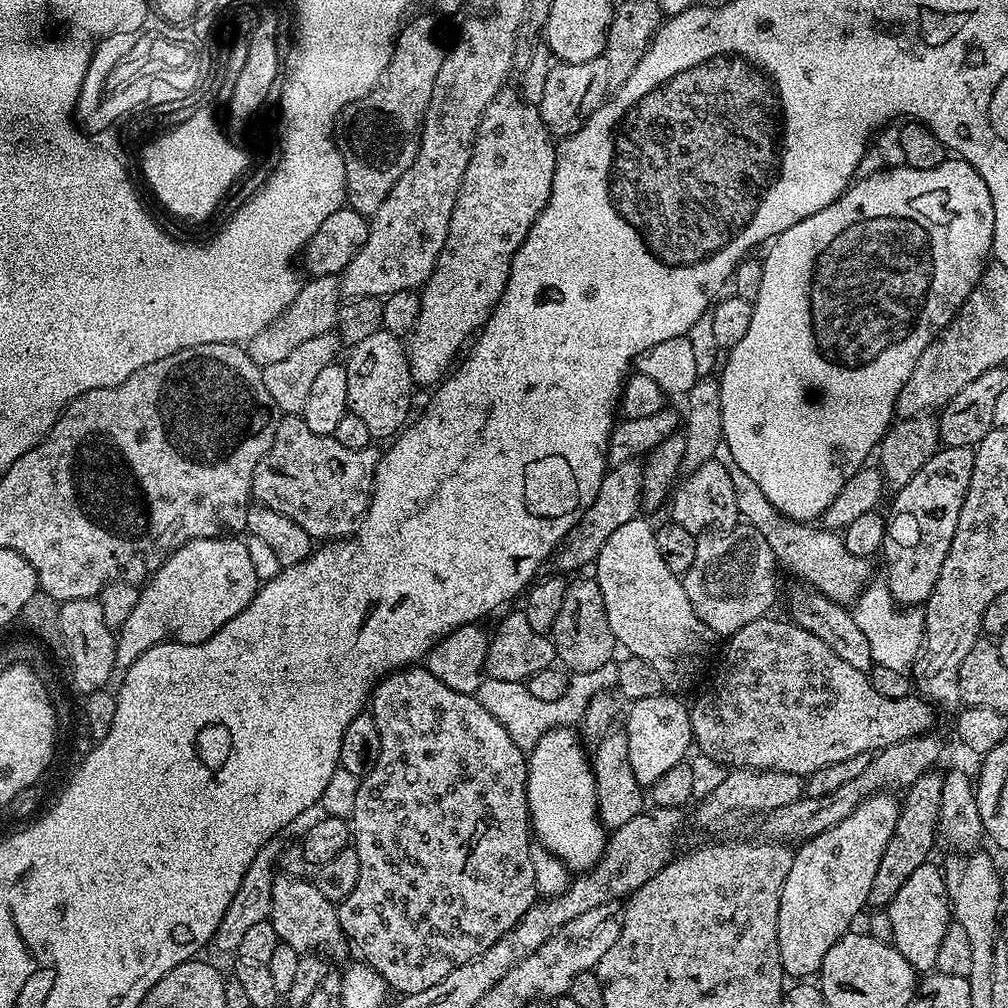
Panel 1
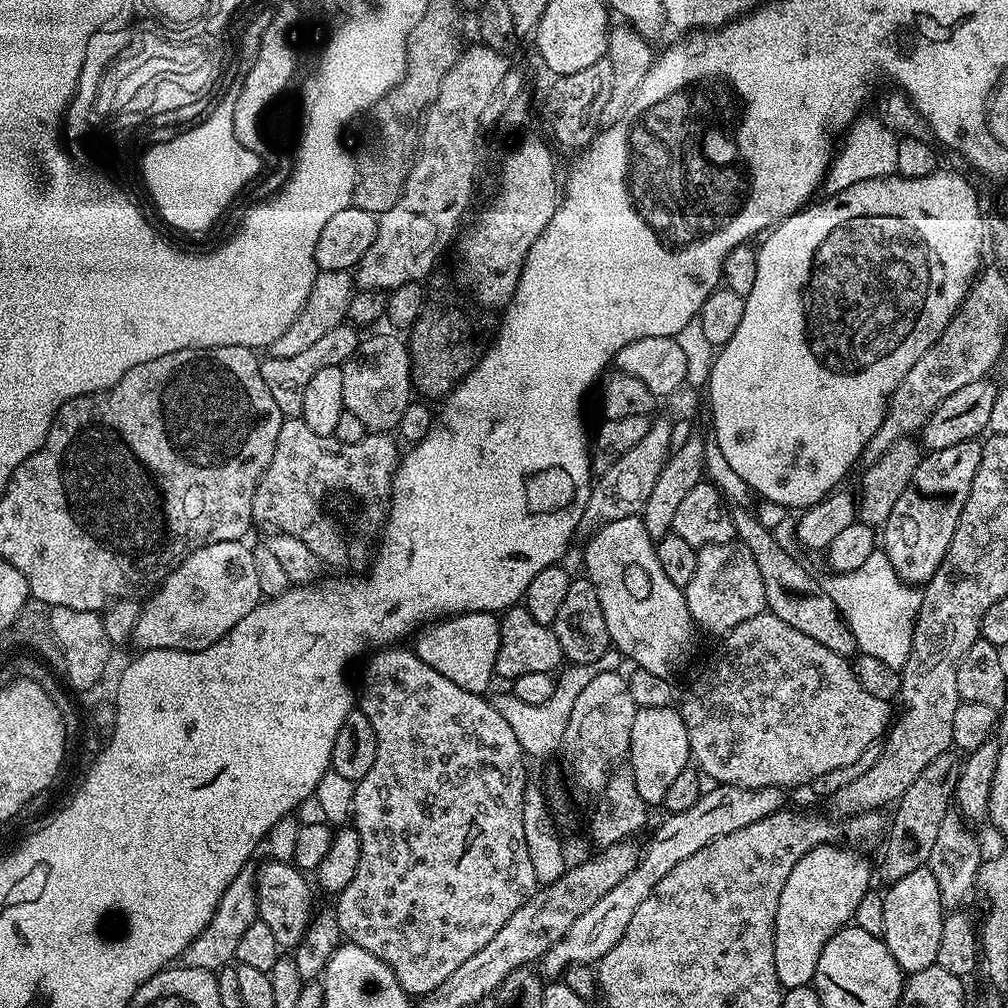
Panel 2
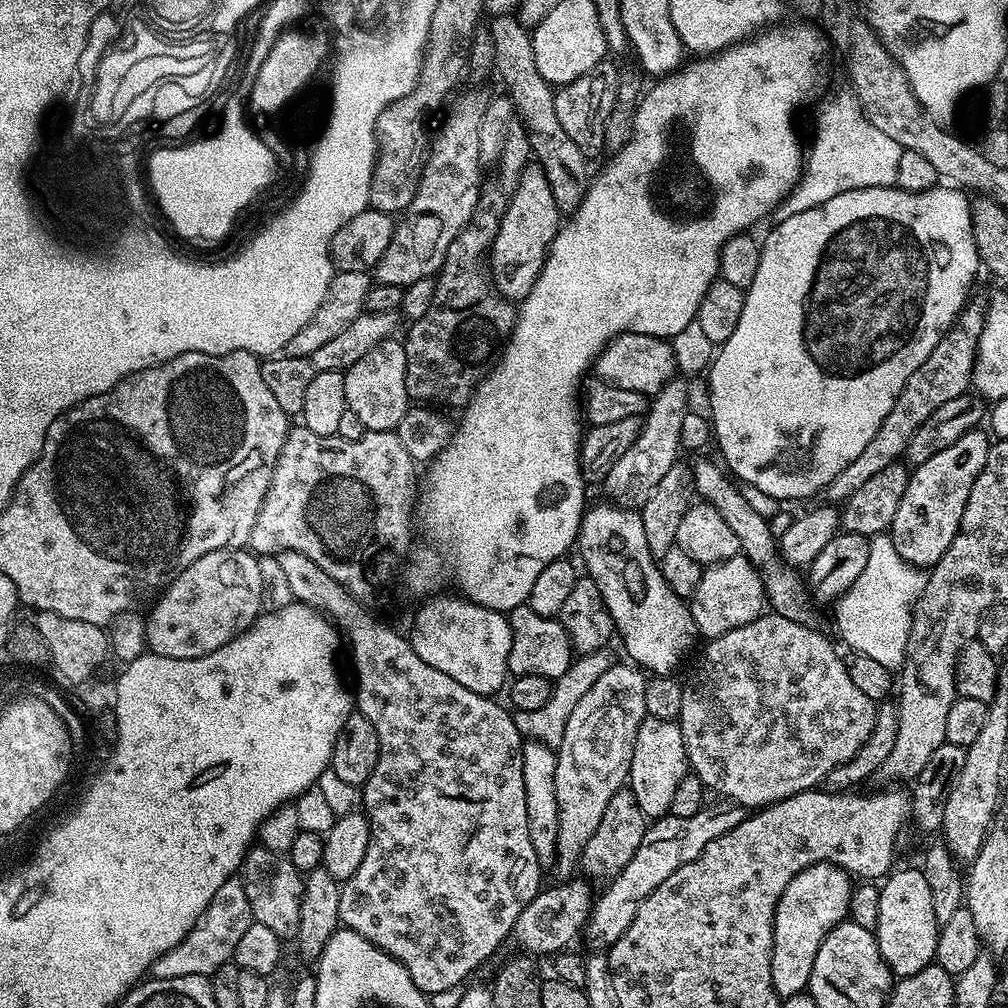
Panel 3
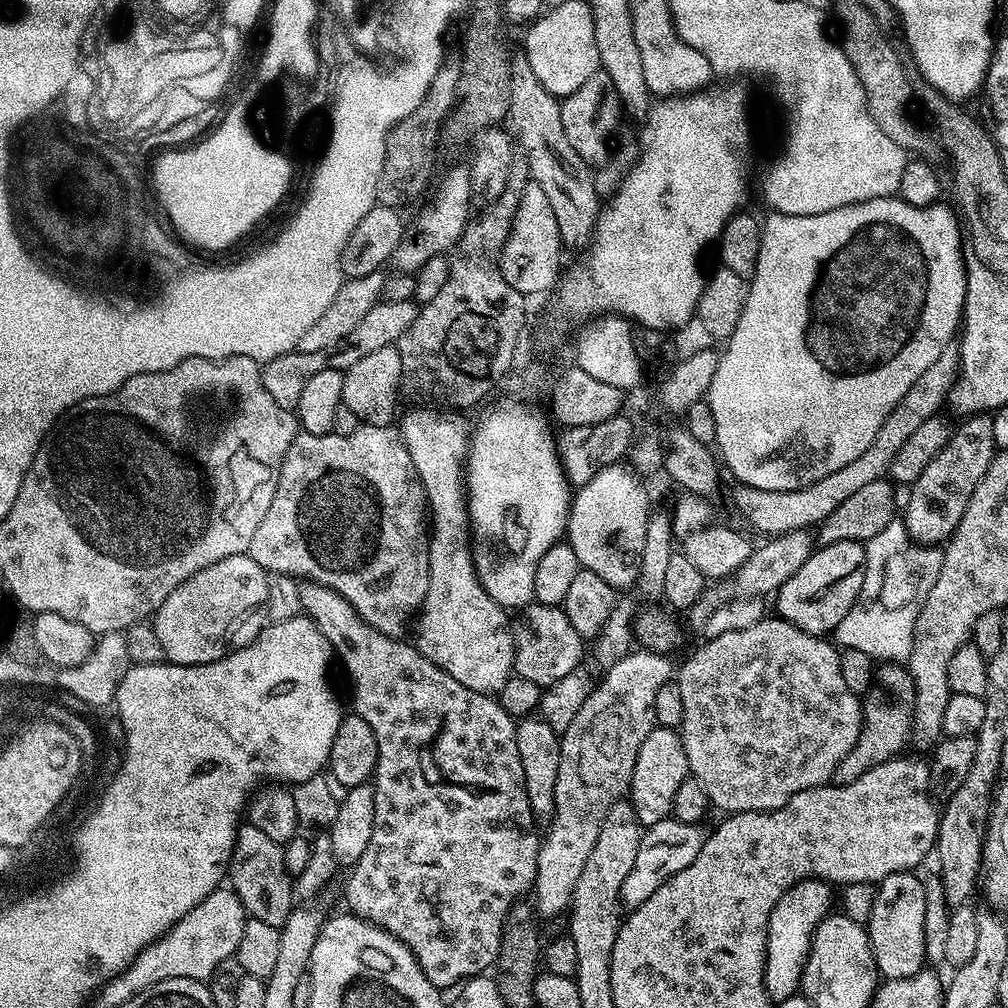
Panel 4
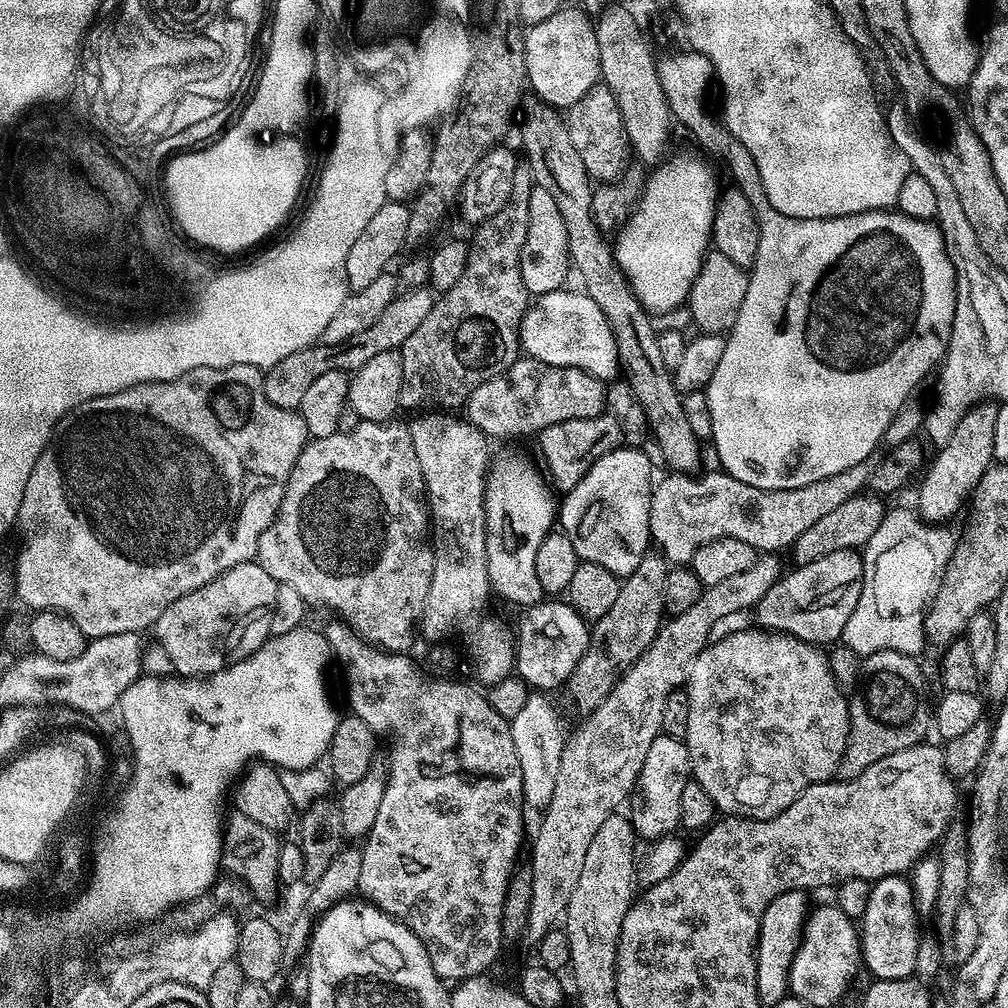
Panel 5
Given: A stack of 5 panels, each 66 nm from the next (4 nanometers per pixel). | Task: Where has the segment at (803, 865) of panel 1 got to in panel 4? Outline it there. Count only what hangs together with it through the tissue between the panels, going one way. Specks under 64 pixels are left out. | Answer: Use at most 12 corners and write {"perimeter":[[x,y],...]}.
{"perimeter":[[803,880],[774,906],[764,951],[768,997],[800,992],[834,892]]}

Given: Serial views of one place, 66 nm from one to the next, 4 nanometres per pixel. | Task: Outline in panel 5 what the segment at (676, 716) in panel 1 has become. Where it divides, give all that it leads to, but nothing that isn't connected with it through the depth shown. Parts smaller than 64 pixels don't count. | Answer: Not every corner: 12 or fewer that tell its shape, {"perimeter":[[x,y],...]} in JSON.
{"perimeter":[[679,736],[650,742],[630,796],[632,828],[655,842],[680,828],[692,776]]}

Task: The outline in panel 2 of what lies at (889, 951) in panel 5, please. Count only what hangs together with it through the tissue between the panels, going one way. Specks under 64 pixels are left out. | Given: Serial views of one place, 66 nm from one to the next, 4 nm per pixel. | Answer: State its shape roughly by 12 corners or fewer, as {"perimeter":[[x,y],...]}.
{"perimeter":[[925,866],[887,885],[882,939],[906,974],[935,964],[946,909]]}

